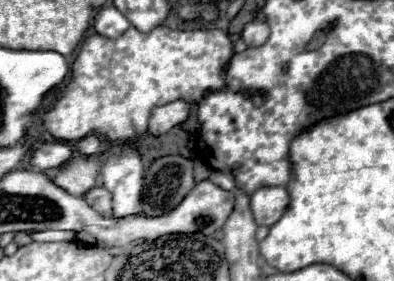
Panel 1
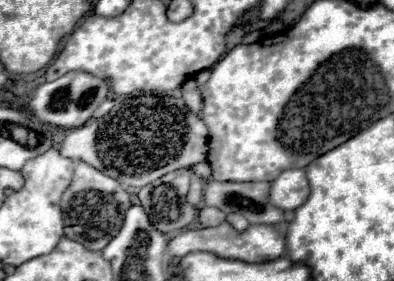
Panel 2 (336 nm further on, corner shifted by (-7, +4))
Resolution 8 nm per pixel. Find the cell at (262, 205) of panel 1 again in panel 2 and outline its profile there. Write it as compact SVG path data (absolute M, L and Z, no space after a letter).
M292 168L292 170L284 170L270 188L270 200L272 204L276 204L276 208L280 210L296 210L300 204L304 204L304 200L308 198L310 186L306 180L306 172Z

